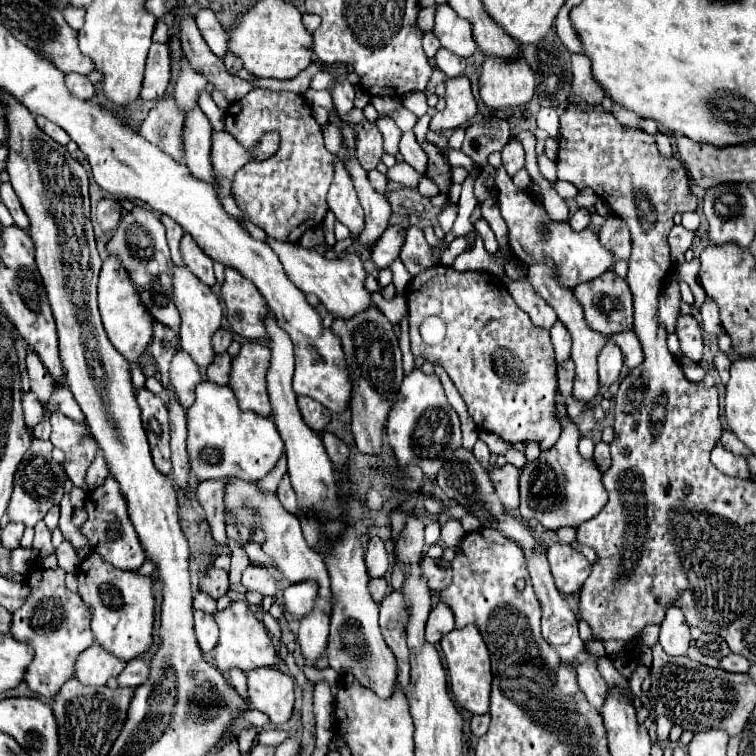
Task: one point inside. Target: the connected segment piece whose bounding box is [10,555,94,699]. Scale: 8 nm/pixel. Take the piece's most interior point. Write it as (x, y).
(54, 622)

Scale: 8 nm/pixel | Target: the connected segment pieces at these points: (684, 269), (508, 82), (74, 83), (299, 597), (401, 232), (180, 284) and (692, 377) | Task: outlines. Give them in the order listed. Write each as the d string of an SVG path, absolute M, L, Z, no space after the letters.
M694 258L690 262L685 262L683 264L673 267L672 271L675 270L674 274L672 274L671 271L671 276L678 277L681 281L688 283L695 297L694 307L698 310L700 310L706 294L698 281L699 268L700 260L699 258Z
M486 59L480 71L480 99L490 109L514 109L534 95L534 73L526 59L520 63L496 63Z
M68 73L64 77L66 81L66 87L72 95L76 95L78 99L90 99L94 95L94 85L84 77L84 75L78 75L78 73Z
M300 581L286 587L282 597L284 613L298 615L298 621L300 621L304 615L308 615L314 609L318 591L320 591L320 585L316 581Z
M388 225L388 229L382 233L382 237L378 237L378 241L372 245L370 257L376 263L376 267L388 267L398 255L400 255L400 247L404 243L406 237L406 229L400 225Z
M174 265L172 269L172 283L174 283L174 293L172 293L172 301L176 305L176 309L180 311L182 323L180 323L180 347L194 359L196 365L200 367L208 367L214 351L212 351L212 335L214 331L220 327L222 321L222 307L216 299L216 295L210 291L208 285L200 283L200 279L196 279L186 267Z
M686 357L680 359L680 365L682 365L682 371L684 371L686 379L692 381L692 383L700 383L704 379L704 375L706 375L706 371L698 363L694 363L694 361L686 359Z

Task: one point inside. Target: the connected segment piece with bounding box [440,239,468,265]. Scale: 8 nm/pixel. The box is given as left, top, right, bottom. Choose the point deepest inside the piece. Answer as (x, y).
(458, 246)

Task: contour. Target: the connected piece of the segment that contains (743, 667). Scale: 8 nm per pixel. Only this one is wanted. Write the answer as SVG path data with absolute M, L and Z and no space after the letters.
M730 653L728 657L722 657L722 659L720 659L720 667L722 667L724 671L730 671L730 673L746 673L748 667L750 667L750 661L744 659L742 655Z

